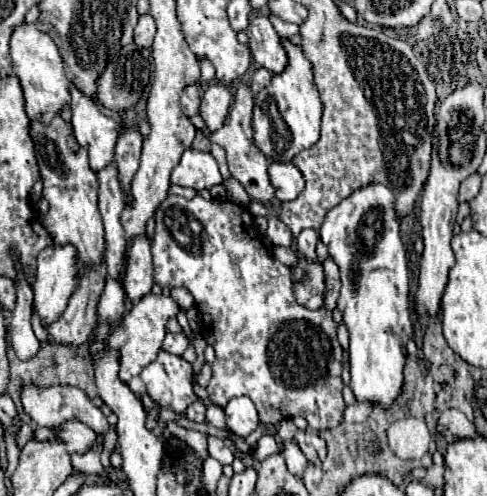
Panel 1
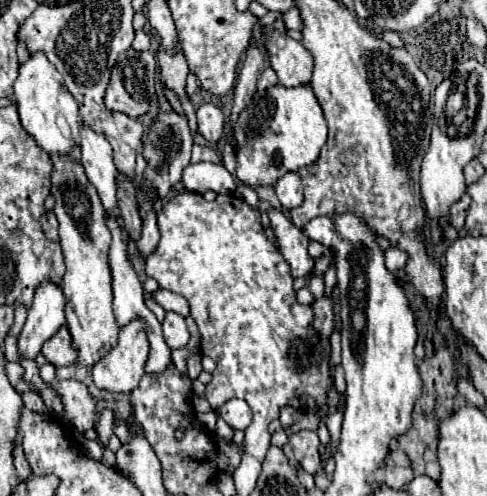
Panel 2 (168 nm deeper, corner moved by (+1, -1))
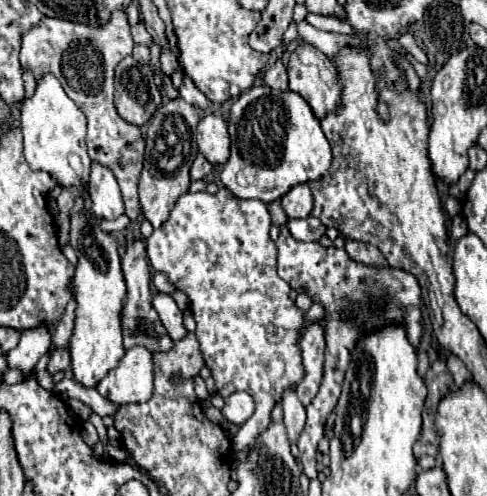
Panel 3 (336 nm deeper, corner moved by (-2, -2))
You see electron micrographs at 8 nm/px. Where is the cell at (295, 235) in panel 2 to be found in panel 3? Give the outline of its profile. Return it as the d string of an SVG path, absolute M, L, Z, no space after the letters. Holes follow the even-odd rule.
M286 225L280 227L276 249L278 249L278 275L282 279L298 279L304 293L308 293L308 297L312 297L314 303L320 303L324 307L324 317L320 321L326 339L324 379L318 395L306 407L308 419L298 439L304 473L308 477L316 477L318 441L322 439L324 423L340 397L344 373L352 359L352 349L356 347L358 337L366 337L368 333L374 333L376 329L384 329L388 325L402 325L408 333L408 341L414 347L418 347L422 337L422 289L418 285L418 279L404 269L364 265L352 261L346 249L322 247L318 241L312 243L296 241L286 229Z

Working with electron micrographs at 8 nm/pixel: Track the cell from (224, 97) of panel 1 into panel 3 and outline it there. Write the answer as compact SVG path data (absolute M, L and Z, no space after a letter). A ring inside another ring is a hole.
M206 115L198 123L198 151L212 163L224 165L230 157L230 139L226 121L216 115Z

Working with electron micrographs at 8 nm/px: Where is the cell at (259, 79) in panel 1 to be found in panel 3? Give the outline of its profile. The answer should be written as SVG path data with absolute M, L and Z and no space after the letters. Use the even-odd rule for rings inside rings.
M278 59L264 75L264 83L272 89L278 89L278 91L288 91L288 73L286 73L286 67L282 65L282 61Z

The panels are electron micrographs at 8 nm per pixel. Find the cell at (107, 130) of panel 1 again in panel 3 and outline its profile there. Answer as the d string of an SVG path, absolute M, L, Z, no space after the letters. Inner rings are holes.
M92 163L88 193L92 199L92 213L96 217L114 221L124 213L120 187L110 169L106 169L98 163Z

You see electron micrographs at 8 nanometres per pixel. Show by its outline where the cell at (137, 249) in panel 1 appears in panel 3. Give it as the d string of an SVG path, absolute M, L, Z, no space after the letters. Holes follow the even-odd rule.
M174 99L160 109L156 109L150 119L150 127L146 131L146 159L140 177L140 203L144 217L158 229L168 213L174 209L180 195L184 195L190 187L190 167L198 155L196 147L196 125L200 121L200 113L196 107L188 105L184 99Z

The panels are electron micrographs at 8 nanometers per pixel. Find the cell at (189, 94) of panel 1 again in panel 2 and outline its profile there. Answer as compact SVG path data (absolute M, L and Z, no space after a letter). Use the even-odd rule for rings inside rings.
M159 48L157 50L157 60L159 60L159 66L161 66L161 76L165 78L165 86L169 90L173 90L179 100L191 100L185 92L185 80L187 80L187 74L189 74L185 56L179 56L179 54L169 56L167 52L163 52Z

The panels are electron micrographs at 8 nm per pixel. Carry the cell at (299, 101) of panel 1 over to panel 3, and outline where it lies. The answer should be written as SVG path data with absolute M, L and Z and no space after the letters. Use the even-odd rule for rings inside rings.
M268 87L248 89L230 107L228 135L232 141L232 155L222 167L220 179L238 199L260 199L262 203L272 203L276 199L282 199L292 187L324 177L324 173L328 173L330 169L330 143L322 133L320 121L314 117L310 105L294 91L282 93Z

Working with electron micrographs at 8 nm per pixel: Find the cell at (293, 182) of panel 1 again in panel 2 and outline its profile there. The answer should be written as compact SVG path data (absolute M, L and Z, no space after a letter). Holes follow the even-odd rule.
M287 172L285 176L281 176L275 184L275 192L277 192L277 198L283 208L287 208L287 210L297 208L303 202L303 182L301 182L299 174Z

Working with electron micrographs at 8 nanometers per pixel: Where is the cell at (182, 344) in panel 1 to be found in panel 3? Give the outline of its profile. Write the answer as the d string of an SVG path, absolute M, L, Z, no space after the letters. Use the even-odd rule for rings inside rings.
M156 293L152 297L152 307L156 309L160 321L164 323L168 335L176 341L186 335L186 329L182 325L182 311L178 309L176 301L168 293Z

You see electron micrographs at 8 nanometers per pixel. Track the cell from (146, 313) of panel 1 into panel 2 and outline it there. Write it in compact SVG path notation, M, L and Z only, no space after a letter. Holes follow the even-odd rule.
M137 318L131 320L129 324L119 328L119 336L117 336L117 346L113 346L109 350L107 356L103 356L95 366L93 366L93 382L97 388L101 390L109 390L109 392L131 392L139 386L141 376L145 374L145 362L147 362L147 354L149 354L149 340L147 340L147 332L145 332L145 320Z

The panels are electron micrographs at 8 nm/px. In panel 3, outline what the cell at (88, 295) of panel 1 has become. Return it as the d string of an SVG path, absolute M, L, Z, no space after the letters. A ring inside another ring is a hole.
M56 349L48 363L48 373L54 375L56 371L66 371L70 367L70 353L68 349Z

